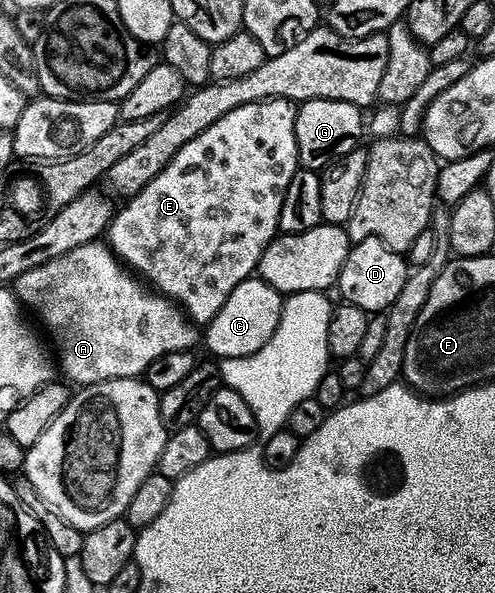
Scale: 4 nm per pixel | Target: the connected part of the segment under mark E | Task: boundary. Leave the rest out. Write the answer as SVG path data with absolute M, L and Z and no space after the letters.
M284 98L261 100L228 110L228 114L212 122L204 134L196 134L192 142L180 146L168 166L114 213L108 243L115 255L141 273L161 295L180 305L195 325L206 325L216 310L224 306L228 294L232 294L240 282L255 275L264 250L279 235L280 206L288 182L292 182L300 168L296 146L297 113L295 101Z

